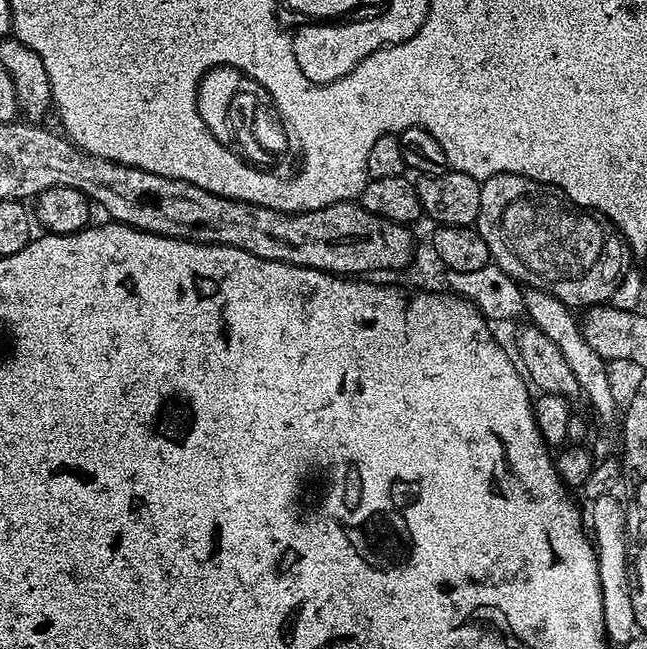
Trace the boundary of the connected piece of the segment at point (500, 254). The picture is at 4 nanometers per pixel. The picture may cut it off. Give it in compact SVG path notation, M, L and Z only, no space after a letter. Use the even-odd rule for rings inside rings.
M502 242L489 243L489 252L495 264L516 282L526 283L534 290L548 292L569 308L577 308L576 306L589 308L611 301L614 290L620 285L621 278L626 271L626 265L624 265L626 250L622 244L621 246L618 244L618 242L613 242L605 248L600 248L600 256L596 256L596 260L592 260L592 264L588 264L588 268L580 268L580 272L576 272L576 276L548 276L548 272L540 272L540 268L532 268L532 264L528 264L528 260L524 260L524 256L520 256L520 252L516 252L516 248L506 246Z

